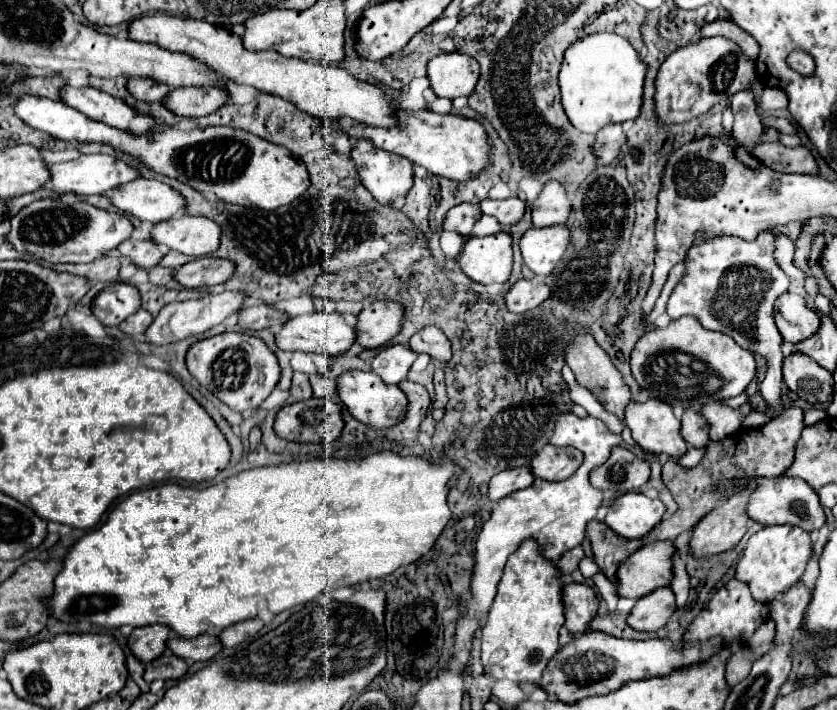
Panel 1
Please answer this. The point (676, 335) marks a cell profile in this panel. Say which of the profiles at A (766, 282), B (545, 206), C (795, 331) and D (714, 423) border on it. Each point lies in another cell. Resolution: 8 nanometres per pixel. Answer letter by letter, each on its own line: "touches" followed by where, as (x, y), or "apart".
A: touches (716, 330)
B: apart
C: apart
D: touches (709, 402)

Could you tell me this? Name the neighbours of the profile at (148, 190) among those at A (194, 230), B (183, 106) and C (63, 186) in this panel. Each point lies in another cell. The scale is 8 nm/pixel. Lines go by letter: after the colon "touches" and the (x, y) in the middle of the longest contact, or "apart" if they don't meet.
A: touches (169, 217)
B: apart
C: touches (123, 183)

